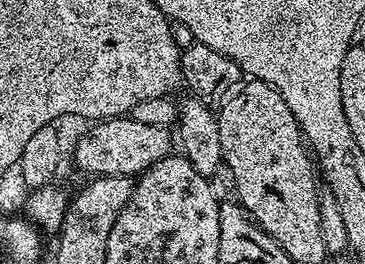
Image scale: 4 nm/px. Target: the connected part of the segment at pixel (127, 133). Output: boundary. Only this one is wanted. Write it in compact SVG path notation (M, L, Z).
M131 114L114 116L111 120L103 120L94 123L84 134L78 135L73 148L73 160L85 172L90 172L90 177L128 177L136 178L151 166L158 164L163 158L167 158L174 151L173 140L169 137L169 128L159 126L147 126L147 122L135 122Z

